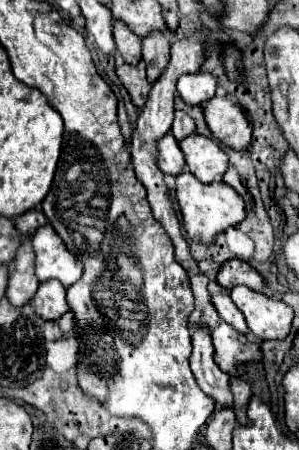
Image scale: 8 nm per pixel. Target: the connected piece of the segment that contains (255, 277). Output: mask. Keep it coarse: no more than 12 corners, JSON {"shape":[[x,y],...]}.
{"shape":[[239,259],[223,263],[217,283],[225,289],[247,285],[267,291],[257,269]]}

